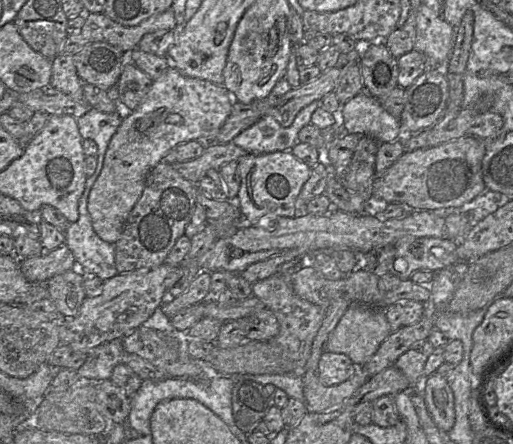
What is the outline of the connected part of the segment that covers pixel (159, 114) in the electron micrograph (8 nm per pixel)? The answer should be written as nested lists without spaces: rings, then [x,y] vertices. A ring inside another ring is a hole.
[[[173,66],[152,82],[140,105],[124,117],[112,136],[101,173],[88,197],[88,212],[95,233],[115,244],[123,226],[140,198],[150,171],[179,144],[198,138],[215,138],[232,108],[223,85],[184,75]]]

